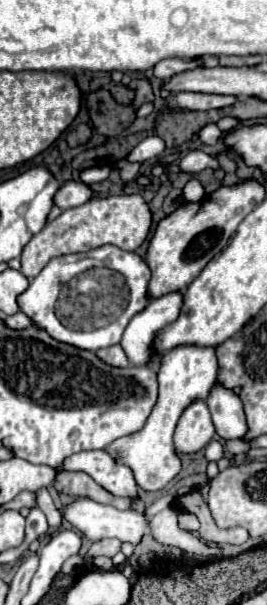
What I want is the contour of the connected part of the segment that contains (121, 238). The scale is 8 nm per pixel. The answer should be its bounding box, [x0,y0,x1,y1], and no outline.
[21,194,151,280]

